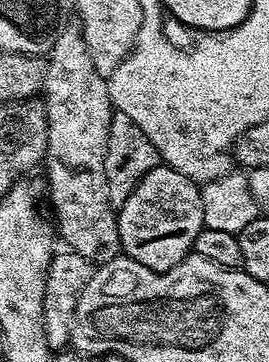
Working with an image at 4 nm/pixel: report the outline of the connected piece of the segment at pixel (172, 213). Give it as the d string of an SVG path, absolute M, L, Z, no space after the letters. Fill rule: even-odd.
M168 165L151 169L117 211L122 252L152 271L166 271L183 262L204 226L201 187Z

